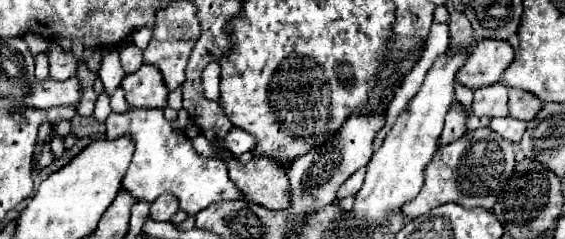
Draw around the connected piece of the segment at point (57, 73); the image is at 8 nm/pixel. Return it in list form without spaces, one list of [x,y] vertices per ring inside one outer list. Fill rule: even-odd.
[[[54,46],[46,52],[50,58],[50,78],[68,80],[78,72],[78,58],[72,52],[64,52],[60,46]]]

